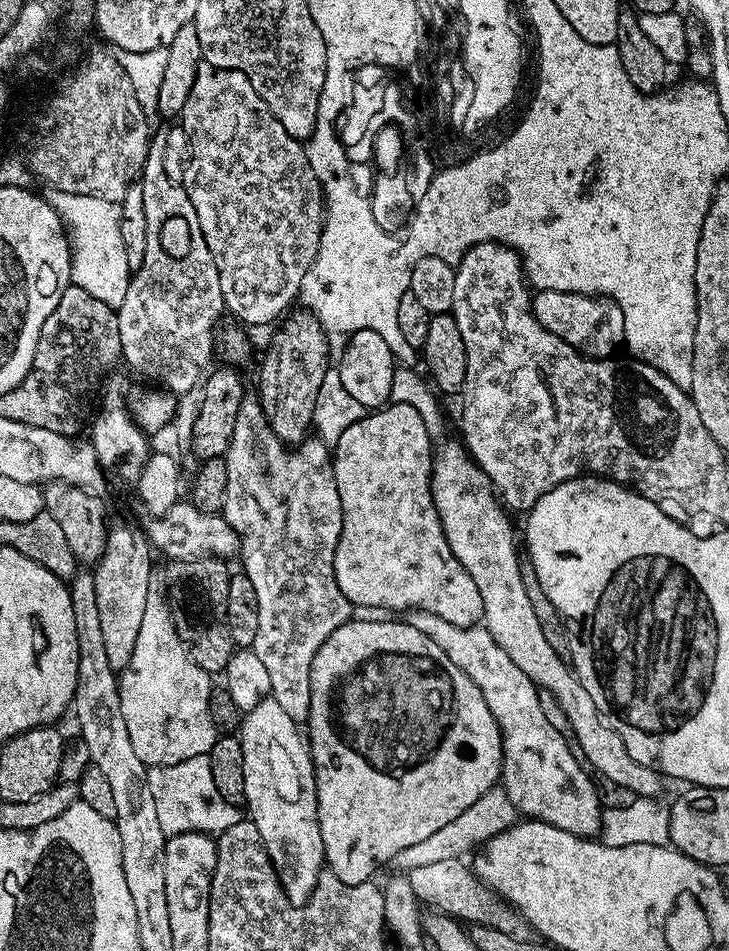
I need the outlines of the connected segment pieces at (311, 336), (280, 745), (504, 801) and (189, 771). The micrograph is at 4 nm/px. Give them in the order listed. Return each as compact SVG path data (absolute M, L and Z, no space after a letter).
M292 310L283 317L280 329L272 336L272 345L264 356L264 365L260 368L260 393L258 399L268 424L274 430L276 437L286 446L301 444L313 427L314 406L318 402L318 390L322 387L322 378L330 370L328 364L329 333L318 322L314 313L307 310Z
M265 698L258 702L258 706L247 709L243 713L238 729L240 745L242 746L242 774L244 775L244 804L246 805L247 819L251 820L252 825L258 830L260 841L264 843L264 850L268 853L268 859L274 869L275 875L284 883L284 888L288 891L288 896L292 900L307 901L311 897L312 891L316 888L318 877L321 875L322 869L325 867L324 859L324 843L322 842L322 830L318 822L318 798L316 797L316 769L312 766L312 754L309 745L306 743L305 737L296 733L296 724L292 721L294 718L292 712L282 710L282 706L278 706L278 702L271 698Z
M498 786L491 788L473 806L467 807L458 818L446 823L422 842L399 851L392 859L393 865L396 864L402 872L408 873L414 868L433 864L433 862L441 862L441 860L454 857L462 858L468 850L478 845L481 847L500 832L504 832L515 821L515 818L515 808L503 789Z
M195 756L177 764L160 762L157 768L149 767L146 783L154 807L158 810L158 822L162 825L165 837L186 834L187 832L221 833L234 826L242 818L242 812L231 804L212 784L210 758Z

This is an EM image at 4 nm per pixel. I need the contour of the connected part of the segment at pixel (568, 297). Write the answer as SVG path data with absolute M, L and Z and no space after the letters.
M540 290L532 297L532 313L550 334L570 342L589 358L612 358L624 344L624 315L613 300L583 296L577 292Z

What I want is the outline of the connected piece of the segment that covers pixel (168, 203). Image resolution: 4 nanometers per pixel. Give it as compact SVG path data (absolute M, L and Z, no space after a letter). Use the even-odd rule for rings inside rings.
M164 166L160 172L148 168L139 184L146 212L146 254L141 268L131 273L126 298L122 298L122 306L116 313L122 342L120 354L123 363L128 363L148 382L181 394L197 387L209 371L216 323L226 312L224 295L218 266L214 266L210 246L206 246L198 214L190 206L183 183L166 174ZM171 224L184 227L182 252L174 252L168 246L166 234Z

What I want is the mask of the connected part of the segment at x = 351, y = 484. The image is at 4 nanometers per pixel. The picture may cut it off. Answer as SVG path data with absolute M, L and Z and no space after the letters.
M391 402L369 411L354 426L346 426L346 431L342 433L342 438L334 445L334 455L332 458L332 469L334 478L338 486L338 494L342 502L344 517L342 518L342 534L334 554L334 574L338 582L338 590L353 604L364 608L404 608L403 610L415 610L417 612L429 612L438 614L438 618L450 622L454 626L463 628L477 627L484 619L484 607L482 606L482 594L478 594L478 586L474 586L474 578L466 574L462 562L454 558L450 546L446 542L446 534L442 530L442 522L438 518L438 510L432 501L432 462L434 459L434 442L426 430L426 425L422 423L422 414L414 410L414 406L405 404L393 404Z

